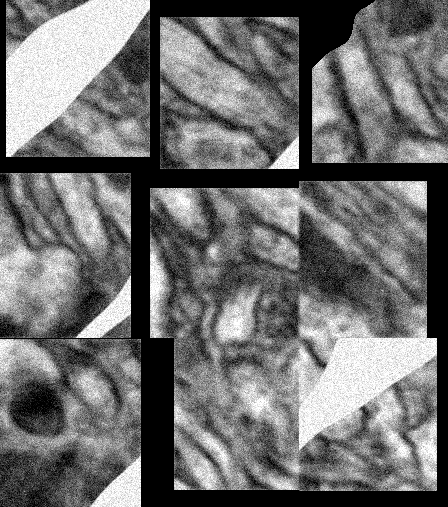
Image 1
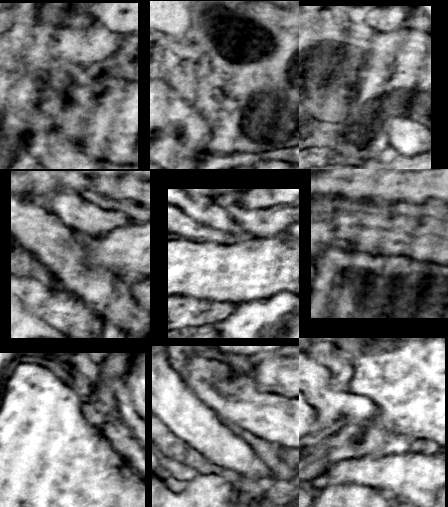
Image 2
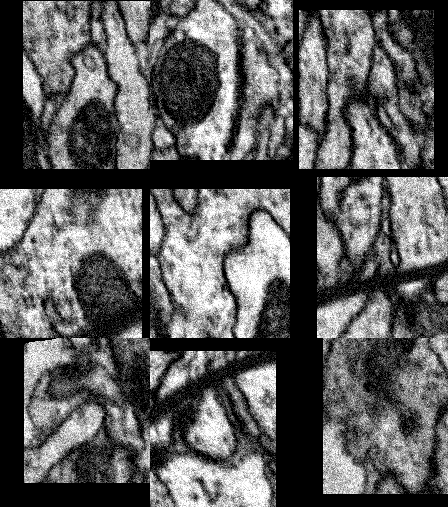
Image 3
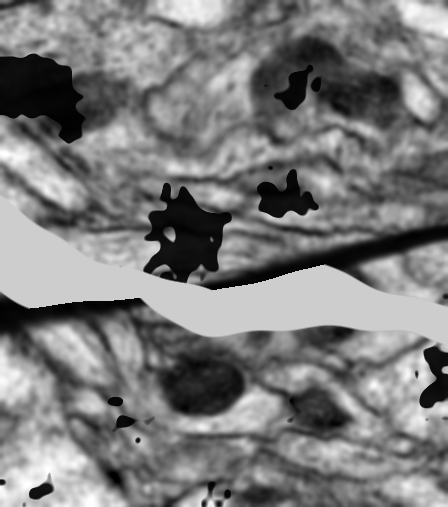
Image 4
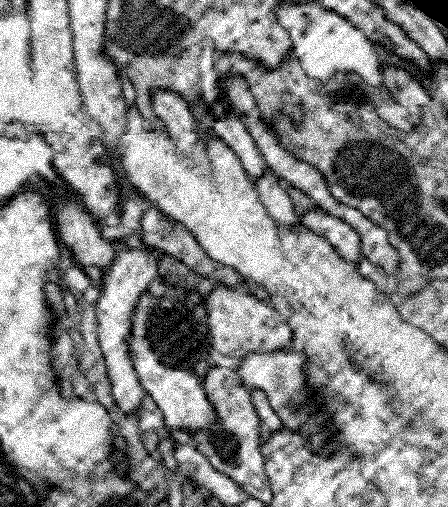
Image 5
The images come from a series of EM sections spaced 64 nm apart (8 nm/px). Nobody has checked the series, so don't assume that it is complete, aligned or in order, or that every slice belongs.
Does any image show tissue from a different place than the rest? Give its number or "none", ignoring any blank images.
none

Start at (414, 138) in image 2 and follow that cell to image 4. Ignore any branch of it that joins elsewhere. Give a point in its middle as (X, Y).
(421, 101)

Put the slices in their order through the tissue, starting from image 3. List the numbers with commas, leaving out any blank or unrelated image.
3, 4, 5, 1, 2

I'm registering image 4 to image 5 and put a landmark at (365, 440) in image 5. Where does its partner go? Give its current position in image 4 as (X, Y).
(429, 275)

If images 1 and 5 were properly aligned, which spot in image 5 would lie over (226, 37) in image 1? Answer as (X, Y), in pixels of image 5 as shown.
(241, 187)

